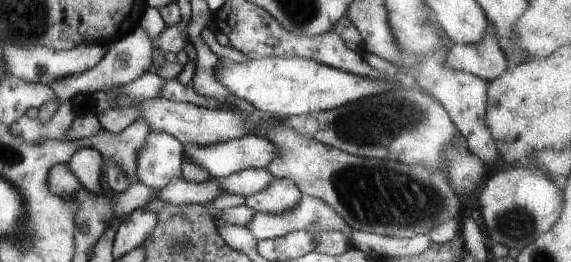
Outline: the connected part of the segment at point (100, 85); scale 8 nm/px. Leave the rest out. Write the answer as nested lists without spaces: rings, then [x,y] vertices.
[[[138,25],[130,33],[116,37],[109,45],[106,53],[96,62],[94,67],[86,69],[84,73],[72,73],[66,77],[58,77],[50,83],[49,87],[60,100],[69,100],[74,94],[89,95],[93,91],[106,89],[110,85],[124,85],[134,81],[152,68],[152,44],[148,33]]]

